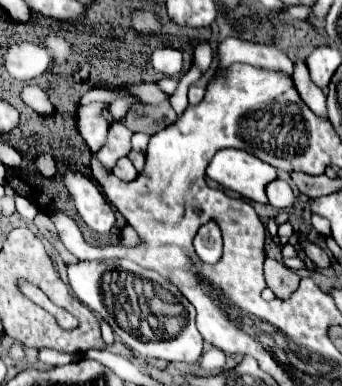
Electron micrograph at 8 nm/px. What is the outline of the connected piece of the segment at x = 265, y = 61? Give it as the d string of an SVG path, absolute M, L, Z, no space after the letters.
M226 38L220 48L218 48L220 64L218 70L234 64L234 62L244 62L244 64L256 64L268 70L282 70L286 76L293 80L294 66L286 54L282 54L274 44L252 44L252 42L242 42L238 38Z

